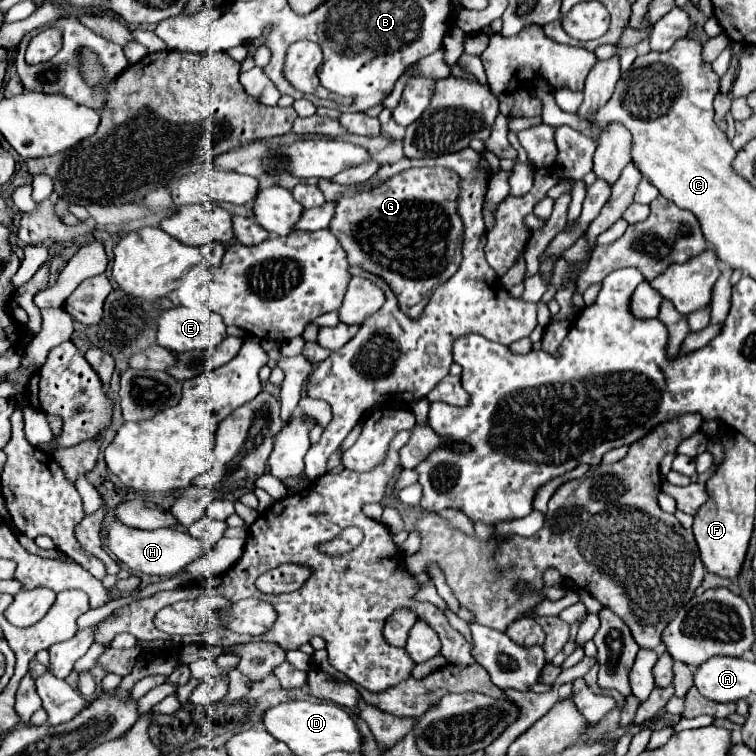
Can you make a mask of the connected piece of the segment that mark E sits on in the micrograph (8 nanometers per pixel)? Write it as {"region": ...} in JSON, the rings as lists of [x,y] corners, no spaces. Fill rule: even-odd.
{"region":[[[197,265],[189,270],[188,274],[184,274],[183,281],[184,285],[178,289],[180,289],[180,295],[184,295],[186,304],[162,312],[158,320],[158,344],[172,352],[212,350],[226,338],[226,324],[206,304],[208,285],[205,285],[205,276],[201,276],[201,266]]]}

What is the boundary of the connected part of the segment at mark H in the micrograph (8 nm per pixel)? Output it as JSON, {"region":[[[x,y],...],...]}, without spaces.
{"region":[[[120,522],[110,526],[108,544],[110,544],[110,552],[122,564],[126,564],[130,570],[150,574],[150,576],[160,576],[160,578],[176,576],[176,574],[180,574],[180,570],[184,572],[188,564],[192,564],[200,556],[206,556],[214,550],[214,544],[192,538],[190,534],[176,530],[176,528],[158,528],[158,530],[150,532],[150,530],[130,528],[130,526],[124,526]]]}

